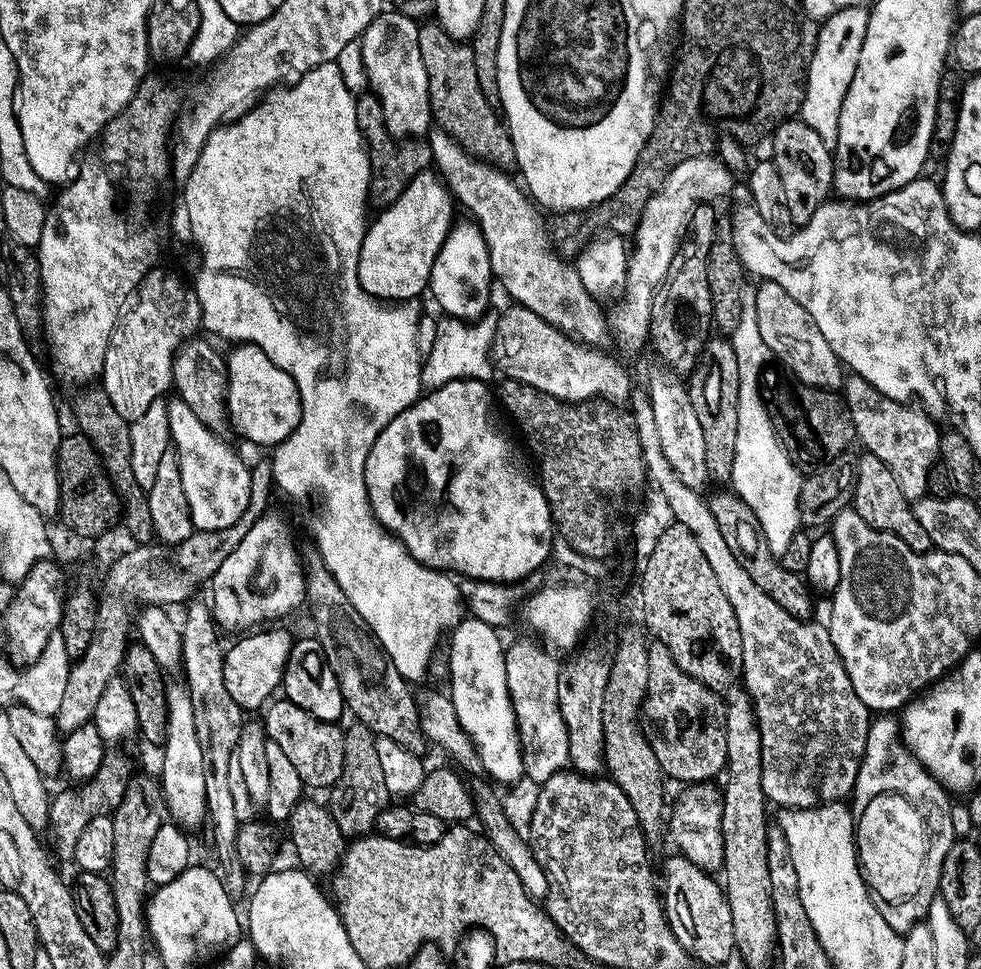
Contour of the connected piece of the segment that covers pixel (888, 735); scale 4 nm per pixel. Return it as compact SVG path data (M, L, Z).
M880 714L869 723L864 760L856 779L856 788L864 794L882 793L883 796L924 796L928 802L932 796L940 796L946 791L924 768L902 739L899 723L891 715Z

